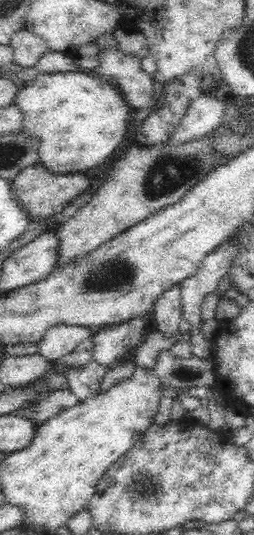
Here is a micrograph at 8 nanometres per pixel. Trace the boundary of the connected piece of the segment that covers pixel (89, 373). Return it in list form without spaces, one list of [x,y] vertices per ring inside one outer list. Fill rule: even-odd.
[[[121,359],[117,360],[115,364],[103,368],[99,366],[95,360],[78,366],[75,368],[67,368],[63,374],[67,377],[69,383],[69,390],[74,394],[76,402],[83,402],[87,398],[92,398],[99,393],[99,386],[103,381],[103,376],[112,368],[121,363]]]

